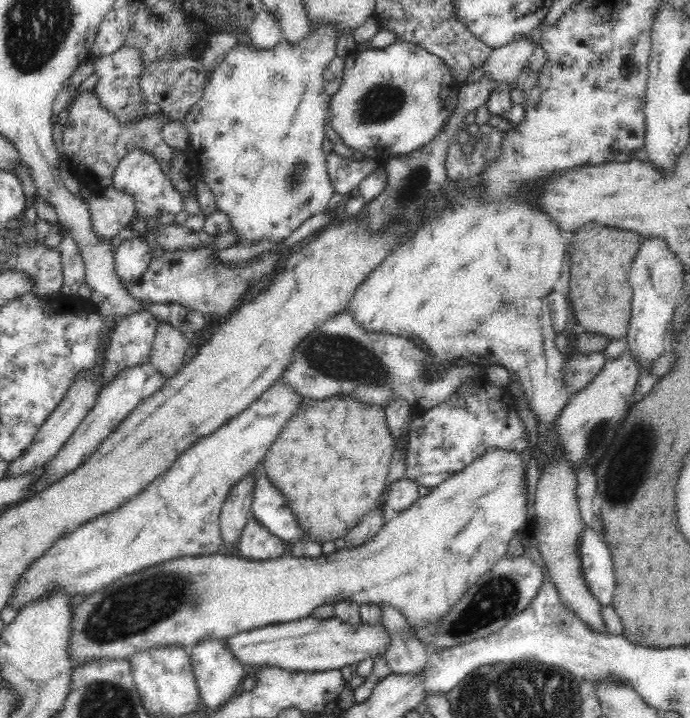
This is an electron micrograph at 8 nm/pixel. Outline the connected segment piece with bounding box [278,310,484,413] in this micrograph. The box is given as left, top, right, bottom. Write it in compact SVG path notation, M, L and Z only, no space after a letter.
M346 310L338 315L327 318L318 330L314 330L306 340L293 350L293 357L285 371L279 376L279 382L287 384L294 389L299 396L305 400L315 399L321 401L329 399L332 395L340 393L356 395L360 401L374 404L385 410L392 399L404 399L408 401L412 412L426 411L447 401L456 392L457 388L470 378L482 374L480 366L470 363L458 367L454 363L443 363L436 365L428 350L416 345L410 338L395 336L394 334L377 334L376 332L365 332L362 325L358 325L354 317Z

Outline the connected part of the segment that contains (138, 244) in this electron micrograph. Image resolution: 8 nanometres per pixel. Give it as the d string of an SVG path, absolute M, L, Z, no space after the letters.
M134 237L124 240L115 250L115 271L123 284L140 282L146 272L152 255L150 246L144 237Z

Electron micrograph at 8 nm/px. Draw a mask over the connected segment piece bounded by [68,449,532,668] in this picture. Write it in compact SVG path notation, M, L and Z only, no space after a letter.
M488 449L482 456L479 456L474 462L471 462L466 468L460 472L453 474L447 478L442 484L431 488L430 493L423 497L418 497L418 500L411 504L406 510L400 511L397 514L392 514L386 524L380 529L377 536L370 540L367 544L354 549L343 549L339 552L335 551L333 554L322 554L320 558L300 558L291 556L289 552L282 555L280 558L274 560L264 560L264 562L254 562L246 560L241 556L234 555L204 555L204 556L185 556L175 560L170 560L166 563L156 564L150 568L144 568L139 572L122 576L122 579L116 580L111 585L98 589L94 594L90 594L75 608L74 617L72 617L72 636L70 636L70 661L73 667L76 668L78 663L89 661L92 659L118 659L126 660L142 649L159 647L160 645L176 644L181 647L194 646L198 641L204 639L228 639L236 636L238 633L254 630L255 628L262 628L264 626L290 622L293 620L303 619L312 615L312 612L324 605L335 606L338 602L350 600L356 602L359 607L362 604L386 604L392 606L406 618L406 622L411 631L416 627L423 627L424 625L435 625L439 620L444 618L466 594L469 588L476 584L486 572L494 568L504 556L507 555L507 549L514 536L521 529L529 529L532 517L528 514L528 507L526 504L526 476L524 477L524 458L516 451L508 451L508 449Z

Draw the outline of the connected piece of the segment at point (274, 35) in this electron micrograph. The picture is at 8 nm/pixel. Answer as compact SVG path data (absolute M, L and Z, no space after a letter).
M266 8L251 18L247 28L242 32L250 37L250 46L258 49L274 48L283 38L280 23Z

